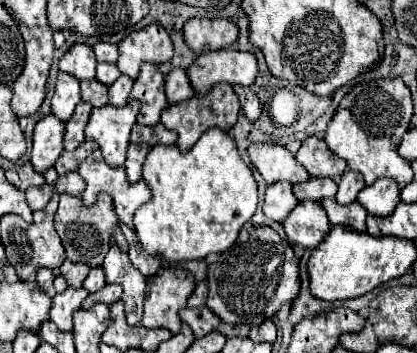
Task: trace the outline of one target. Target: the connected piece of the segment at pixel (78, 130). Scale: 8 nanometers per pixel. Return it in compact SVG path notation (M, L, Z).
M83 101L75 107L73 117L71 117L69 123L65 125L65 149L67 149L67 151L77 149L77 147L85 141L83 131L85 131L85 125L87 125L87 121L89 121L91 109L93 109L93 107L85 105Z

